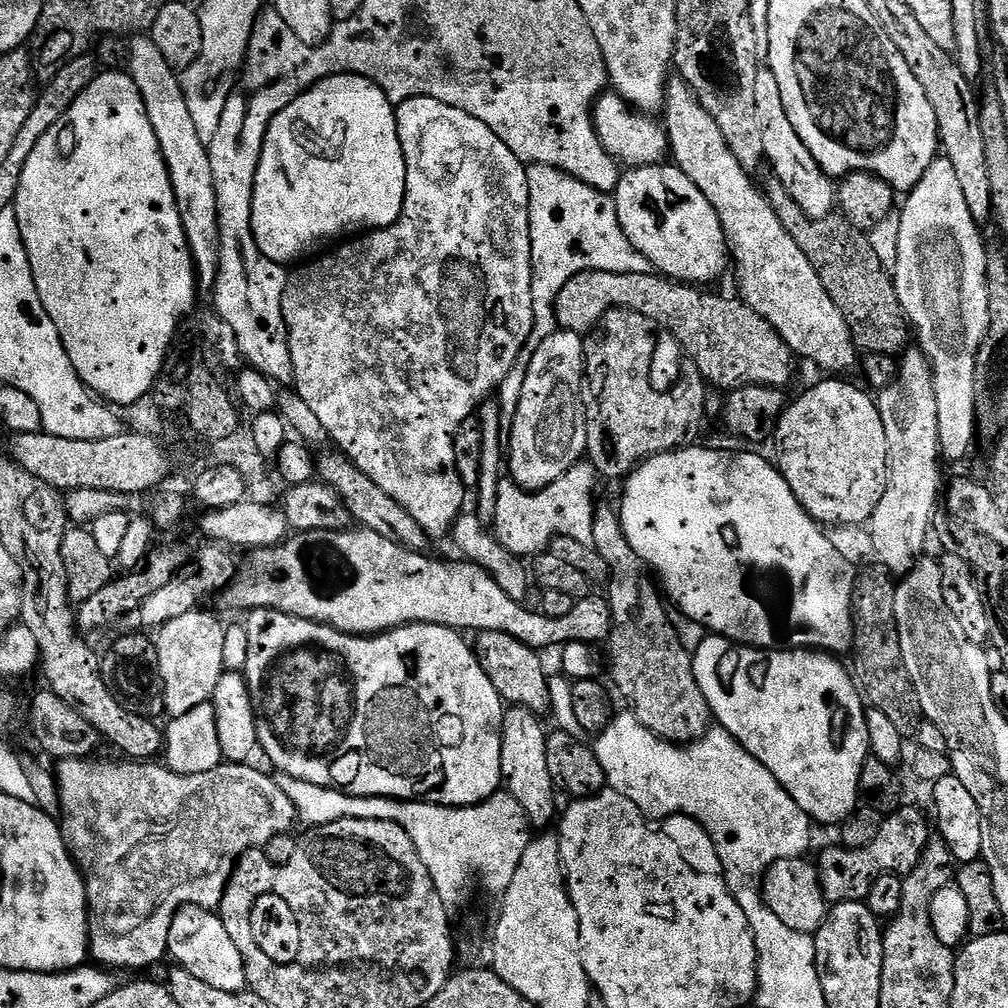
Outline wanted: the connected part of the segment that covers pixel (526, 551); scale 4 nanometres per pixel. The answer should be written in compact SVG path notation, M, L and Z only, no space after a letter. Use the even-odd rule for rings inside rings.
M590 462L570 466L558 482L531 494L513 484L511 479L501 479L494 517L496 539L501 544L507 544L510 551L521 558L531 558L545 551L556 536L569 536L578 542L591 544L596 513L592 495L596 492L596 480L598 473Z

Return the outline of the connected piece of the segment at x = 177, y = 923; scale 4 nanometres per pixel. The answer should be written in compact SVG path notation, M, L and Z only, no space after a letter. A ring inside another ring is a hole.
M184 904L177 910L170 922L168 956L176 959L179 967L190 970L190 974L218 990L242 992L249 987L250 973L244 967L242 954L238 954L238 946L234 946L230 934L226 934L226 926L222 926L219 915L211 908Z

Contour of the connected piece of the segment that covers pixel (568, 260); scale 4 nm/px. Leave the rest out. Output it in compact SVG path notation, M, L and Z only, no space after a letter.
M530 164L527 165L528 169L528 185L530 186L530 206L528 207L528 213L530 214L530 242L532 243L532 293L534 294L534 322L532 323L532 333L528 339L527 346L520 351L518 358L516 359L516 365L510 370L510 374L506 374L506 378L498 386L498 403L500 406L500 422L501 425L511 425L514 414L518 410L518 398L522 394L522 382L526 380L526 370L528 369L528 363L532 357L532 349L542 346L542 342L546 338L550 338L550 334L554 334L558 331L558 325L556 322L556 299L558 294L562 290L562 286L566 286L566 282L570 282L570 278L574 278L578 274L583 272L589 272L590 270L606 270L607 272L613 272L614 274L650 274L654 271L652 263L641 254L636 247L630 242L630 238L626 238L626 234L622 230L620 225L620 219L618 218L618 210L616 209L616 201L609 193L599 192L590 186L586 182L582 182L578 178L574 178L570 174L566 174L562 170L558 170L554 166L546 166L545 164Z

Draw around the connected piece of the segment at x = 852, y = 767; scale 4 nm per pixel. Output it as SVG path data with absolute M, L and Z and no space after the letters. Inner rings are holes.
M715 634L705 635L692 658L698 686L702 686L715 723L758 758L817 825L839 825L858 807L859 776L870 756L865 697L853 673L836 660L835 655L824 650L795 646L765 650Z

